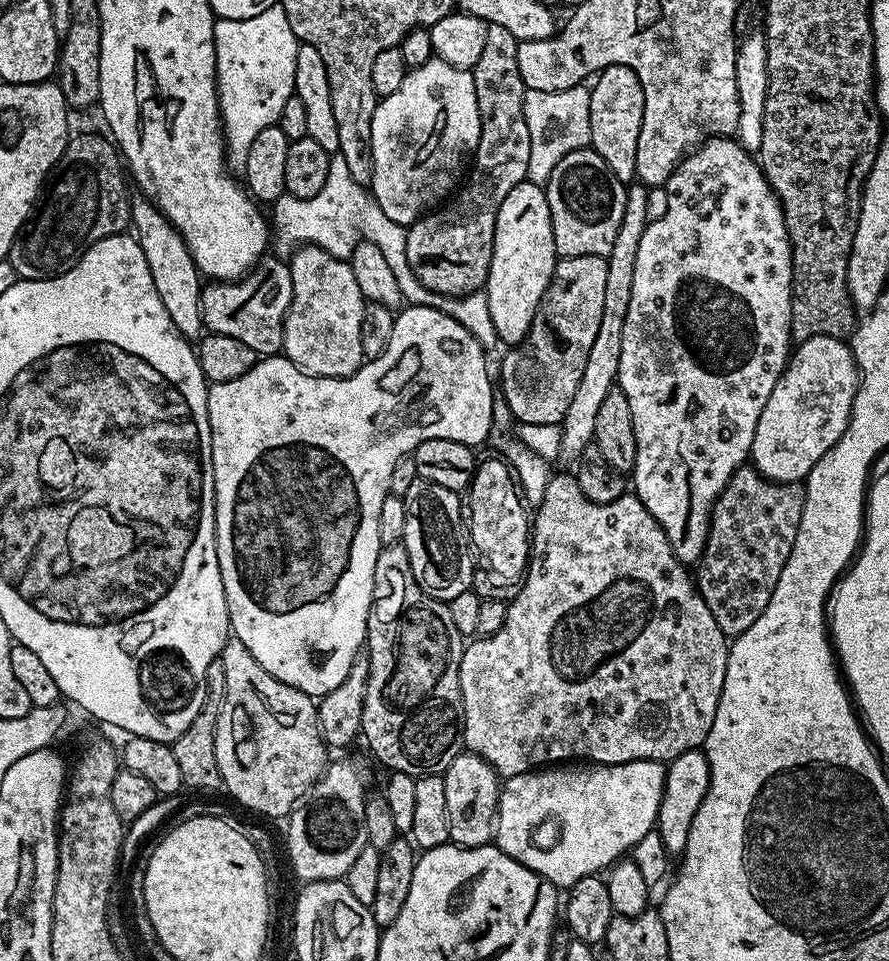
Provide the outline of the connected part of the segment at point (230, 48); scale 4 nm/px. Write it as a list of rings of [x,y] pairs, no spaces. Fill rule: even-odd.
[[[277,2],[262,14],[254,14],[254,18],[241,20],[217,19],[214,26],[214,50],[216,51],[216,93],[220,103],[220,123],[224,130],[226,159],[233,173],[243,173],[246,166],[246,154],[250,154],[250,146],[258,133],[277,123],[282,114],[282,105],[286,98],[294,95],[294,58],[298,41],[294,30],[290,30],[290,22],[286,18],[283,3]]]

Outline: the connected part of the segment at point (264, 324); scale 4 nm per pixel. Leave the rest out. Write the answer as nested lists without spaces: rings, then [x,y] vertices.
[[[268,254],[239,280],[205,283],[200,293],[200,314],[208,332],[230,334],[263,358],[277,355],[284,347],[284,319],[291,301],[292,279],[287,263],[279,255]]]

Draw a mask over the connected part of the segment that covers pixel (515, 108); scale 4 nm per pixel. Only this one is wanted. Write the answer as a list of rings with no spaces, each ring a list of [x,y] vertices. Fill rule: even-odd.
[[[489,24],[486,47],[470,71],[478,98],[480,137],[467,173],[468,181],[447,203],[406,228],[406,258],[410,261],[410,270],[414,270],[422,286],[443,296],[465,296],[487,285],[494,226],[502,198],[506,198],[514,186],[525,183],[530,166],[530,126],[526,126],[526,89],[522,74],[518,74],[516,36],[510,34],[506,26]]]

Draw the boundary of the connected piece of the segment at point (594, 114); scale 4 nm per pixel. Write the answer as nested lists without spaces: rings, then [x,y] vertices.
[[[624,64],[602,69],[590,84],[590,134],[592,147],[606,166],[626,186],[636,180],[634,154],[642,143],[644,130],[644,91],[638,74]]]

